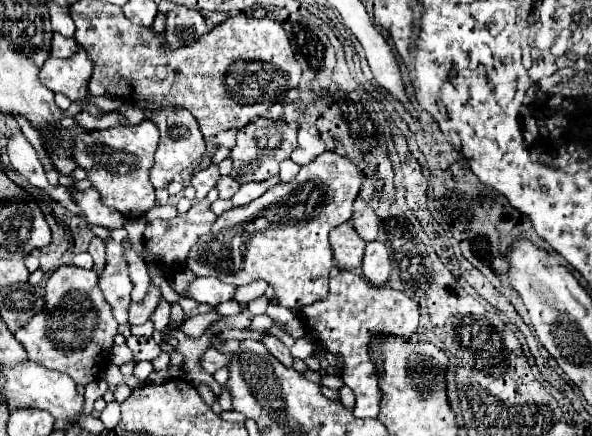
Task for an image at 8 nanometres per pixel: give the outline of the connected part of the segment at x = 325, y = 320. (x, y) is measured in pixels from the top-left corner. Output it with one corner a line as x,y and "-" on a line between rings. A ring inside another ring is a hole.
341,270
337,276
333,276
329,280
329,296
321,302
317,302
317,324
319,326
331,326
331,328
319,328
319,336
321,338
327,338
333,336
333,350
329,350
331,354
341,354
345,358
345,386
349,386
355,396
357,396
357,402
355,402
355,408
353,408
353,414
357,418
377,418
379,414
379,386
377,386
377,374
375,374
375,364
371,362
369,354
367,354
367,346
369,346
369,336
371,334
399,334
399,336
405,336
409,338
415,330
417,330
417,322
419,318
419,310
417,310
417,304
407,298
403,292
399,290
393,290
393,288
387,288
387,286
371,286
367,280
363,280
361,276
357,276
355,272
349,272
349,270

